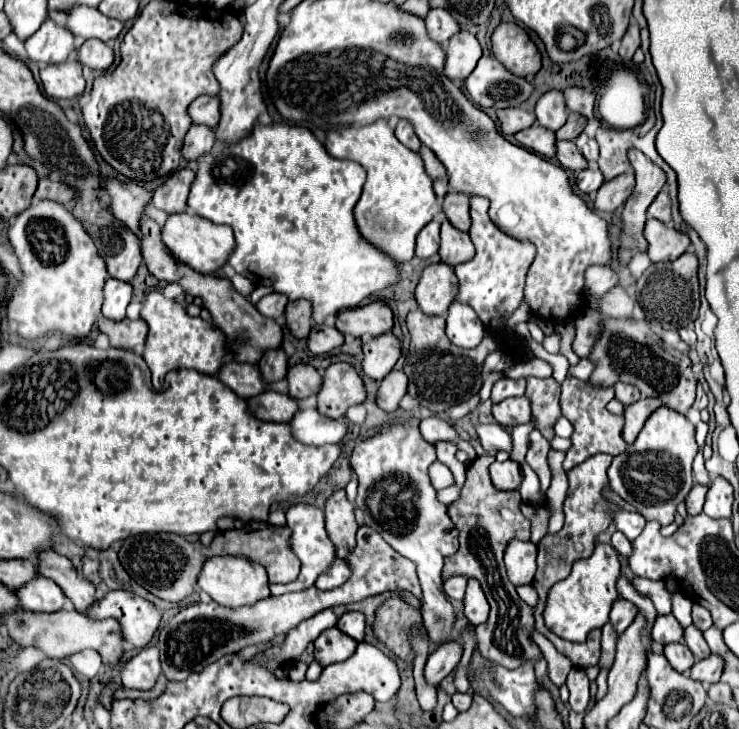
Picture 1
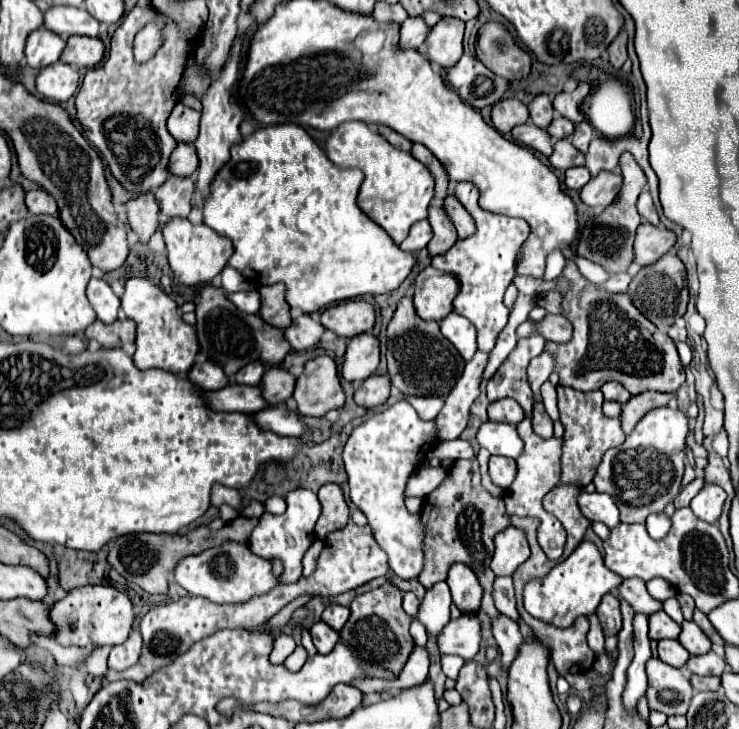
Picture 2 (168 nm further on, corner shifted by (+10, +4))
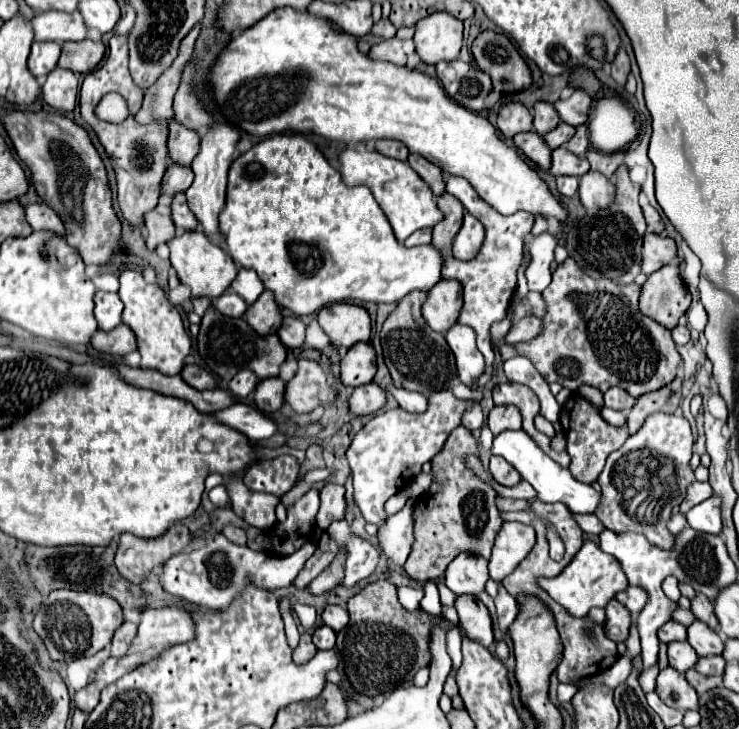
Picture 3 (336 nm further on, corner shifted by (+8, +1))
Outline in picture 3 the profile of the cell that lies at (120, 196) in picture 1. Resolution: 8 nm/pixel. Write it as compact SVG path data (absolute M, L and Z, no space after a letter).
M158 203L154 211L148 211L144 215L144 229L146 229L146 247L156 249L160 243L166 243L176 235L170 207Z

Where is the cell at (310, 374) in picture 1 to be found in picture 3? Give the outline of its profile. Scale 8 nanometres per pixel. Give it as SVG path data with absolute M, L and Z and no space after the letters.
M280 377L258 381L256 407L266 415L278 411L284 405L284 391L286 391L286 383Z

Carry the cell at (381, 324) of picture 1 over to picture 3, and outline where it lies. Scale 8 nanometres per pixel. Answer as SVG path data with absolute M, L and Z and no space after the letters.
M334 303L318 313L318 323L336 347L352 347L370 339L370 315L354 303Z

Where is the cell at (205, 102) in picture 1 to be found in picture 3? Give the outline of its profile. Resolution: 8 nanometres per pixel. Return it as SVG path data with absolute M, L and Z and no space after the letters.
M170 119L168 151L170 151L172 161L182 163L182 165L190 165L192 159L200 151L200 135L196 131L190 131L186 125L176 123L176 119Z

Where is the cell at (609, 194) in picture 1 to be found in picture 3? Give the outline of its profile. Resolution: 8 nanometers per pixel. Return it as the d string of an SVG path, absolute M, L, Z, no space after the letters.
M588 171L580 177L578 195L586 211L596 213L602 207L610 207L610 203L614 203L614 183L602 173Z

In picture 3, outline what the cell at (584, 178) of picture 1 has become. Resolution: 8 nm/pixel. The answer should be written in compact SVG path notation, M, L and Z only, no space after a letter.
M556 177L558 191L560 191L564 197L572 197L572 195L578 191L578 183L580 183L578 177Z

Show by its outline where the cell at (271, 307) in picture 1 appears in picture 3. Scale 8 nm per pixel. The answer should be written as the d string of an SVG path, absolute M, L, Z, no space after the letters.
M232 291L222 293L220 297L216 297L216 299L212 301L212 305L214 305L220 313L224 313L224 315L228 315L228 317L242 317L242 315L246 313L246 309L248 309L246 301L244 301L240 295L232 293Z

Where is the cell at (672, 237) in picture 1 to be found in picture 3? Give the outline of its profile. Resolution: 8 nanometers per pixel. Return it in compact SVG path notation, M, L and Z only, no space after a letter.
M646 233L642 247L642 273L652 275L676 257L676 243L666 235Z

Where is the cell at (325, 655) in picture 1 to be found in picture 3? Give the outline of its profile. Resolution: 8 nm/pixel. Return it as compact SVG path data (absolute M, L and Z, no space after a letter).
M322 625L322 627L316 627L312 639L314 639L314 645L318 649L332 649L334 643L336 643L336 633L330 627Z

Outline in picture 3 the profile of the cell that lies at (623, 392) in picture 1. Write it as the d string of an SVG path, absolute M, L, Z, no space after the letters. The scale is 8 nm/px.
M610 387L604 393L604 405L610 409L620 409L620 411L630 411L634 405L634 397L630 397L622 387Z

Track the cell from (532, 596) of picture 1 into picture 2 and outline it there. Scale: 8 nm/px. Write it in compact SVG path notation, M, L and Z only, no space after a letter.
M498 576L494 580L492 586L492 598L496 608L506 614L512 616L512 620L520 620L520 614L516 610L516 600L514 600L514 586L512 586L512 578L510 576Z

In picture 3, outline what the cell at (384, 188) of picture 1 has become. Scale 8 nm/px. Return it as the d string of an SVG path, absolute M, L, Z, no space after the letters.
M350 143L340 153L340 173L346 185L362 183L372 191L400 243L414 231L434 227L438 221L442 221L442 213L436 207L430 185L426 185L426 181L414 169L410 169L406 161L396 161L378 151L370 151L366 149L366 143Z

